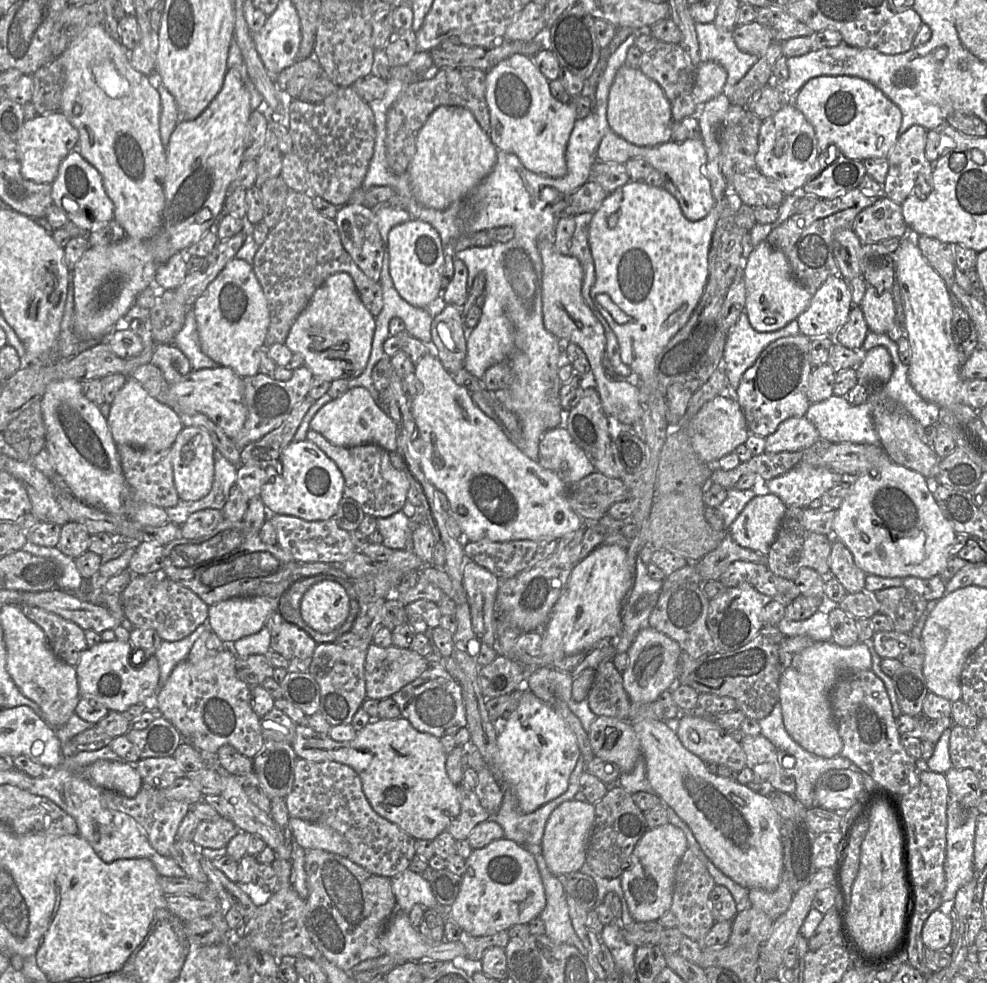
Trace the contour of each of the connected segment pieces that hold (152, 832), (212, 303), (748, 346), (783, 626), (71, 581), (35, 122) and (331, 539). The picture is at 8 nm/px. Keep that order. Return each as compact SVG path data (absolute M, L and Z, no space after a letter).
M143 783L138 794L129 798L115 791L104 789L101 794L101 801L105 807L117 810L132 816L144 829L152 847L161 855L171 857L172 847L177 840L177 832L180 823L185 815L193 807L185 801L168 798L154 788Z
M237 257L230 260L196 300L193 309L201 350L205 355L220 366L231 368L241 378L254 376L260 372L258 351L264 346L270 315L266 297L251 264Z
M742 312L726 335L722 361L723 369L728 377L728 389L725 394L720 395L728 395L731 399L737 400L736 390L741 377L744 372L755 363L761 352L773 341L782 337L794 336L798 333L800 333L800 329L797 320L790 321L783 328L776 331L758 332L750 324L747 314Z
M829 605L823 606L806 620L792 621L783 618L777 627L787 637L807 636L815 642L830 641L832 631L829 624Z
M27 541L22 551L32 555L49 558L59 565L61 573L57 580L56 588L79 595L83 595L85 592L92 590L92 588L88 588L88 582L85 582L78 571L74 559L63 554L57 547L50 548L38 546Z
M61 111L37 114L33 119L26 120L17 140L22 176L35 183L52 184L61 162L69 153L78 149L78 143L78 130Z
M270 514L269 520L276 530L278 545L297 562L342 563L358 551L349 532L341 529L333 518L306 521L290 515Z

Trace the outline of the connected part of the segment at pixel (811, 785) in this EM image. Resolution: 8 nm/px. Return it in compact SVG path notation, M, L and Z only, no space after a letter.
M779 702L774 706L772 712L767 717L759 720L758 722L761 727L760 734L767 738L776 748L777 758L781 768L787 774L790 774L795 778L796 789L794 797L807 809L816 807L814 798L815 784L825 772L834 769L852 769L861 771L859 768L856 768L856 766L848 758L841 755L824 758L802 748L786 731Z

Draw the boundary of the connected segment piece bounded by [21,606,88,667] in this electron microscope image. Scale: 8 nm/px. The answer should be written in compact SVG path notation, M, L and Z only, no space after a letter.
M22 606L21 609L43 629L54 654L68 665L76 667L80 655L88 648L84 630L76 623L44 609L30 606Z

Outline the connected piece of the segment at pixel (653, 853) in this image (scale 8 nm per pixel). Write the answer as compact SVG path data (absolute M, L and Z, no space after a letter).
M671 823L647 829L637 842L628 865L620 876L629 912L635 922L658 921L662 915L670 911L676 869L687 849L685 833Z

